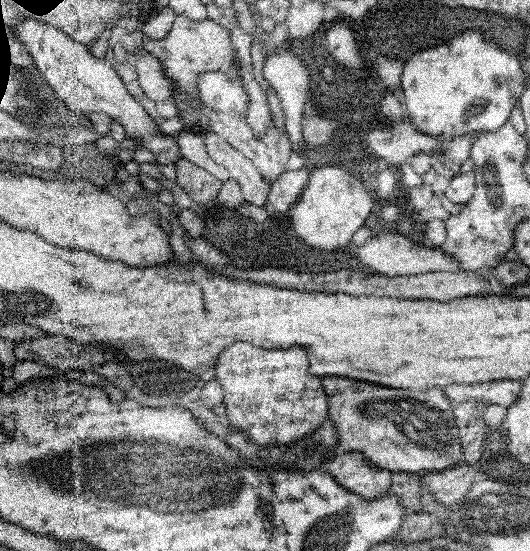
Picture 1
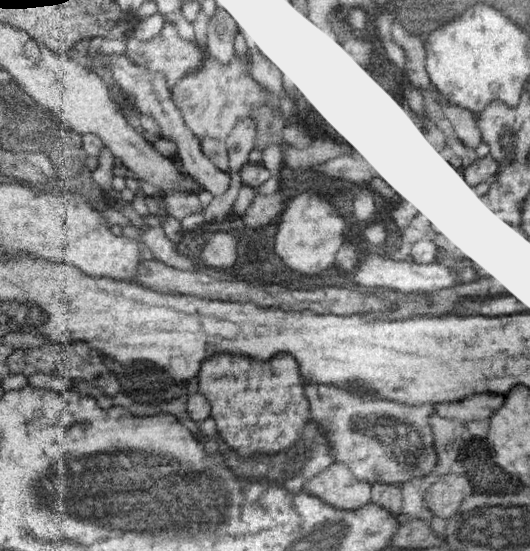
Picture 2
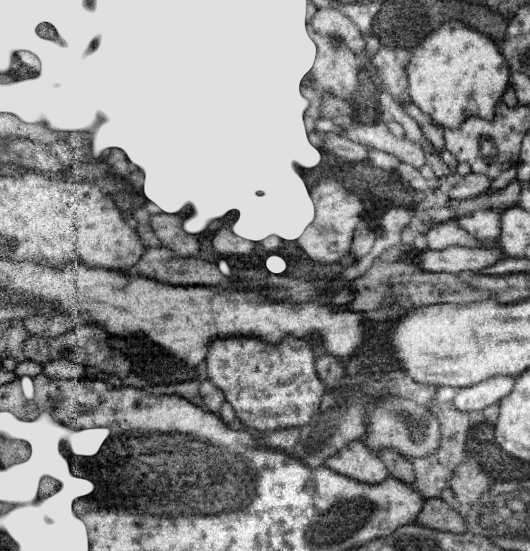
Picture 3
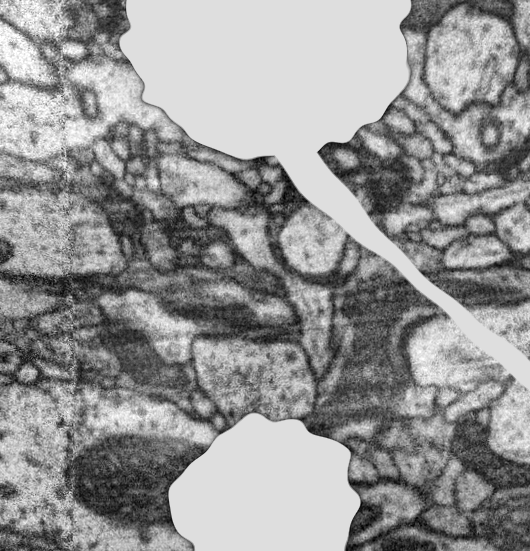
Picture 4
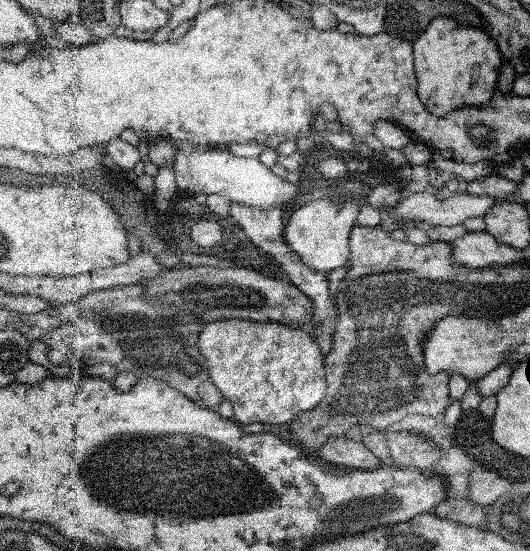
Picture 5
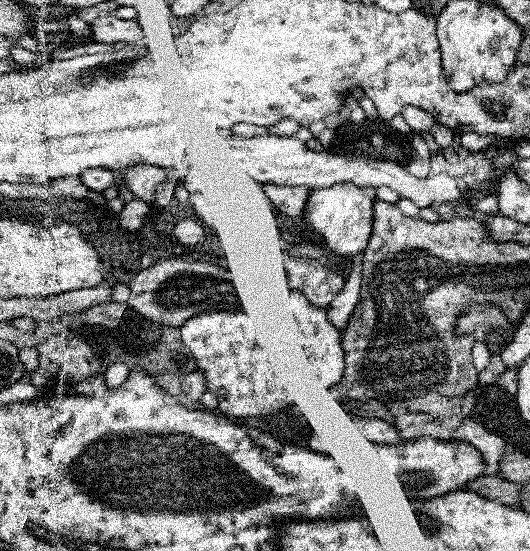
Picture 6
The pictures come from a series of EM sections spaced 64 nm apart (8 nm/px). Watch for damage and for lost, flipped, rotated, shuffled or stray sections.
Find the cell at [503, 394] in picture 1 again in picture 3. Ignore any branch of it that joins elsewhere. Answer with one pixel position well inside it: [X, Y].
[476, 399]

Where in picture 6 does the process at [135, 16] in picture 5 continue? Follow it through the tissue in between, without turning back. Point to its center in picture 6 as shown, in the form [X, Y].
[110, 30]

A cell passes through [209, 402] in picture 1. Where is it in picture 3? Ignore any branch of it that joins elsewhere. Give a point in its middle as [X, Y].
[214, 398]

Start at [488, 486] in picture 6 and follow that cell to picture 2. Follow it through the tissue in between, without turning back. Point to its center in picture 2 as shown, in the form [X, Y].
[413, 536]

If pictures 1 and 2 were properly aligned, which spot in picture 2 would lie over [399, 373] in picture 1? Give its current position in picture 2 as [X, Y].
[385, 388]

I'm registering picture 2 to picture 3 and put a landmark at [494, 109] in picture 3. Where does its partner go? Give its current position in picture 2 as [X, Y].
[513, 89]

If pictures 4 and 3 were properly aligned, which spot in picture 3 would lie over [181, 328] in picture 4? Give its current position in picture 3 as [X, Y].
[192, 317]

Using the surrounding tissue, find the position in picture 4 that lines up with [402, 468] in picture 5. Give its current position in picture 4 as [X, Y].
[396, 474]

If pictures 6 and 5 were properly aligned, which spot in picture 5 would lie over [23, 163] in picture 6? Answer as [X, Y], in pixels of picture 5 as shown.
[54, 138]

